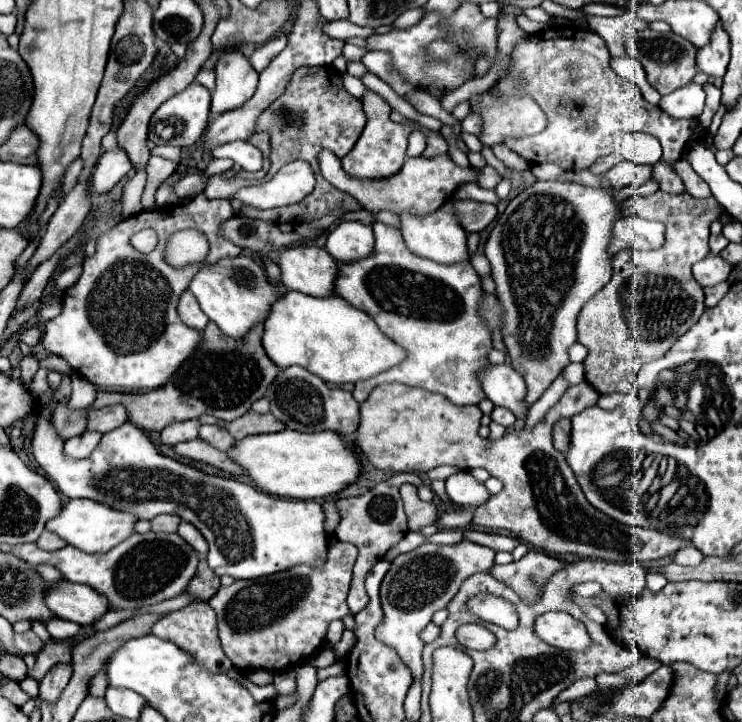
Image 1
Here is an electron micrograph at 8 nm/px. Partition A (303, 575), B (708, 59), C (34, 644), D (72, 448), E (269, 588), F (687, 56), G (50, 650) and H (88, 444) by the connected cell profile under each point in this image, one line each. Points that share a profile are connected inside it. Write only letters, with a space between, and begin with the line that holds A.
A E
B
C
D H
F
G

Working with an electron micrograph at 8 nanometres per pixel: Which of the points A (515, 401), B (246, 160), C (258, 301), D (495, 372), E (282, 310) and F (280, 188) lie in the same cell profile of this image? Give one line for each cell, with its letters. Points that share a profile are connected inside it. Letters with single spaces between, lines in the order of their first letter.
A D
B
C
E
F

